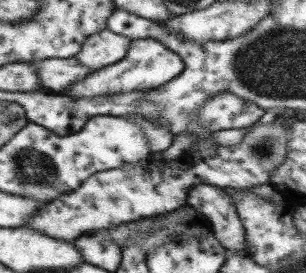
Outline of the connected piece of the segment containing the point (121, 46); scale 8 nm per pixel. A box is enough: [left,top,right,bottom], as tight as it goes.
[74,29,130,71]

